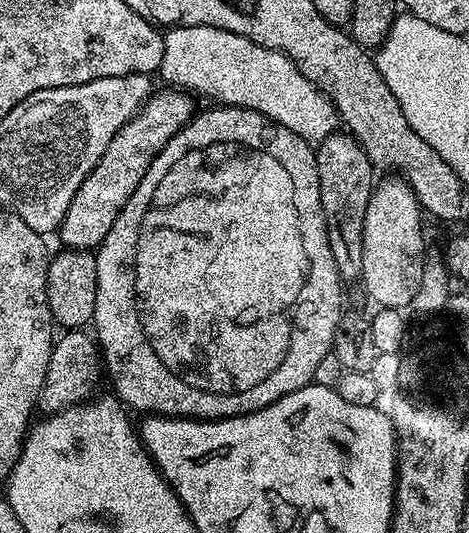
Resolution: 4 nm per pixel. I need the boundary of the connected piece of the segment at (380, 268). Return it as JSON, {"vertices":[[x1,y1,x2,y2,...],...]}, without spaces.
{"vertices":[[400,178,373,189,366,208,360,282,377,307,407,309,420,286,425,260,422,211,414,191]]}

